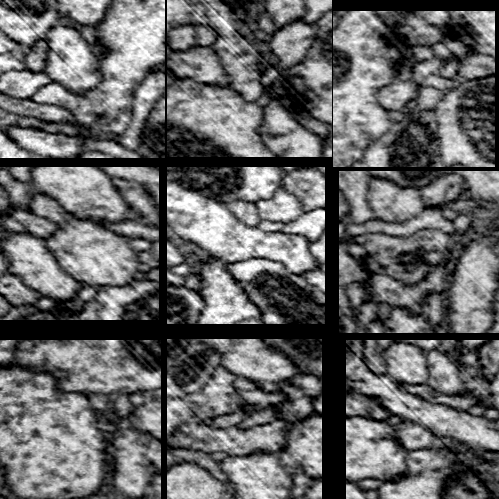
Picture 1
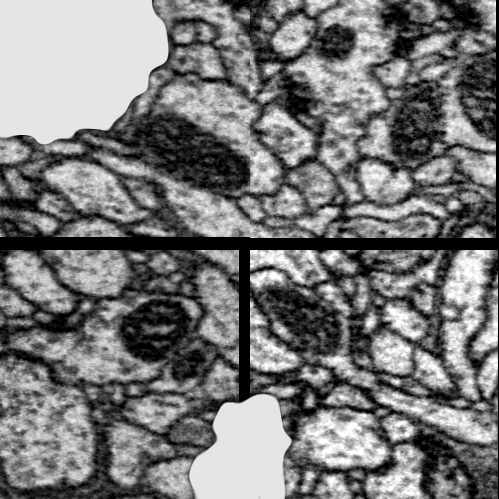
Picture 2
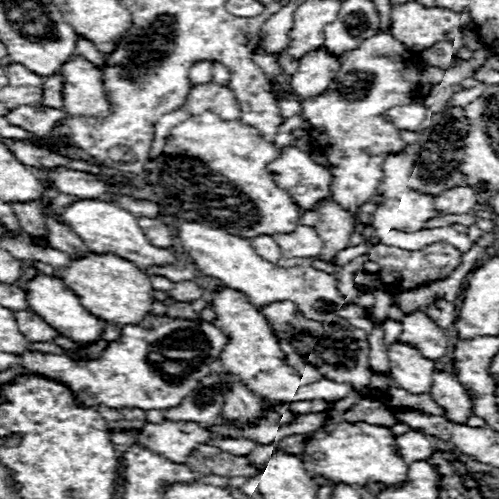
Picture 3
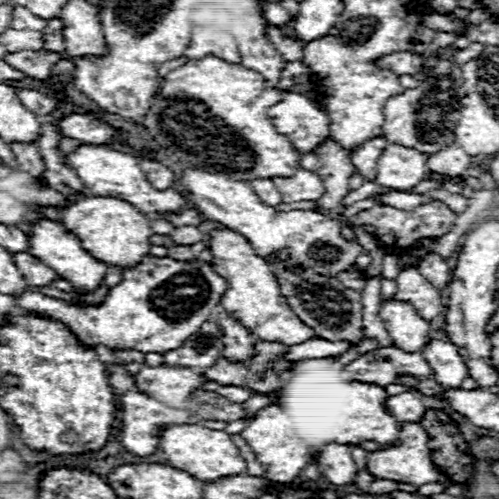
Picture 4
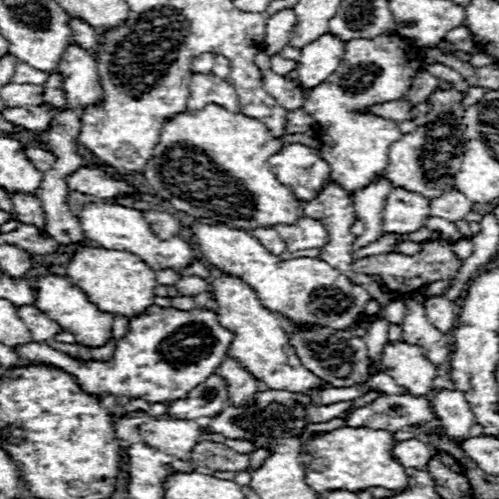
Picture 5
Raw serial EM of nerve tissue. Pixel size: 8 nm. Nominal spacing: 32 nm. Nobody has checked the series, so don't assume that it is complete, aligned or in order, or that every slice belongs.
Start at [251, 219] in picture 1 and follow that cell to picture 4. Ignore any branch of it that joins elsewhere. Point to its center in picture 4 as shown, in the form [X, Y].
[269, 195]

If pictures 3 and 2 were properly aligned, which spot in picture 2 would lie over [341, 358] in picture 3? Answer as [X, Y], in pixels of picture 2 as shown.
[323, 341]

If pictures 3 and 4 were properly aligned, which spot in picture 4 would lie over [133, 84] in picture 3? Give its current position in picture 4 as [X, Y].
[134, 28]

